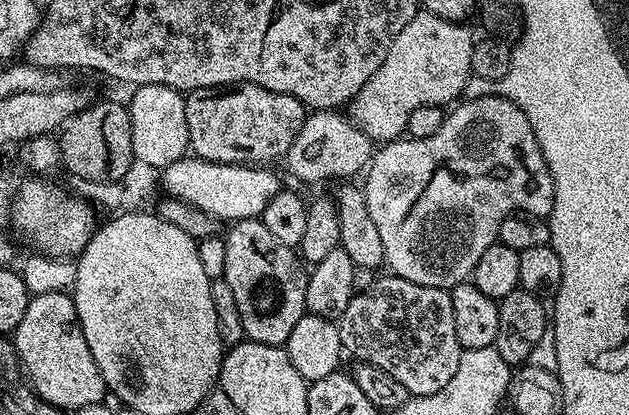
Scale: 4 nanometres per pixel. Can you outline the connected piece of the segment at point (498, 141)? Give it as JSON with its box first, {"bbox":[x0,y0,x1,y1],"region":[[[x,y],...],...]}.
{"bbox":[361,95,555,291],"region":[[[492,95],[460,100],[450,112],[444,116],[441,127],[438,128],[435,135],[430,135],[428,138],[388,141],[382,147],[376,148],[371,163],[365,170],[367,182],[362,182],[361,185],[369,207],[369,216],[373,218],[373,223],[377,226],[377,232],[381,235],[381,247],[385,247],[383,259],[386,268],[391,268],[388,270],[394,276],[408,280],[411,283],[448,291],[454,289],[457,285],[464,284],[477,267],[477,259],[481,259],[481,255],[485,255],[485,251],[489,251],[489,247],[498,242],[501,219],[505,219],[510,213],[517,212],[531,213],[535,217],[544,219],[550,218],[553,195],[555,194],[553,179],[549,175],[549,167],[545,163],[545,155],[541,155],[541,147],[537,147],[533,127],[529,127],[529,119],[525,119],[525,111],[521,111],[521,107],[517,107],[508,97]]]}

